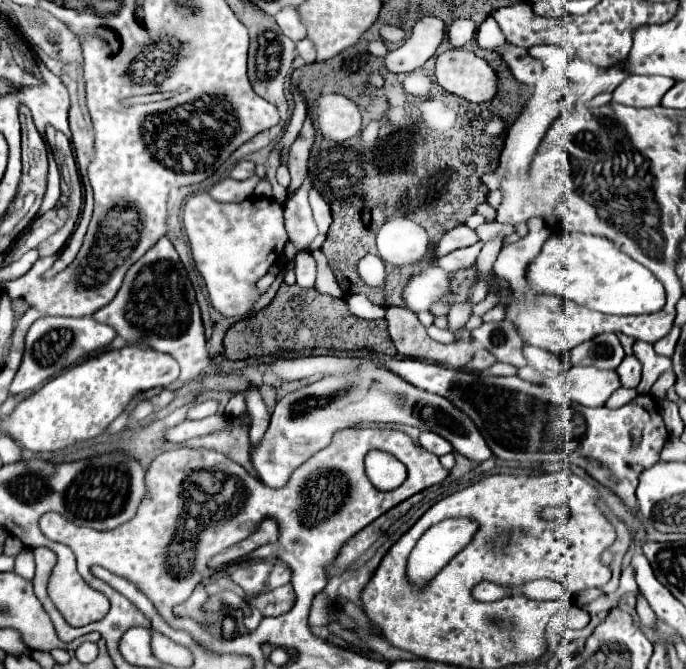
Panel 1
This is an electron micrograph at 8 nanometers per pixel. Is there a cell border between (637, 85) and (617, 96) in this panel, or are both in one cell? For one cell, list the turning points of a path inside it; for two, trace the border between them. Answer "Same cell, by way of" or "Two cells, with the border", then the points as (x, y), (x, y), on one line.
Same cell, by way of (627, 94)

